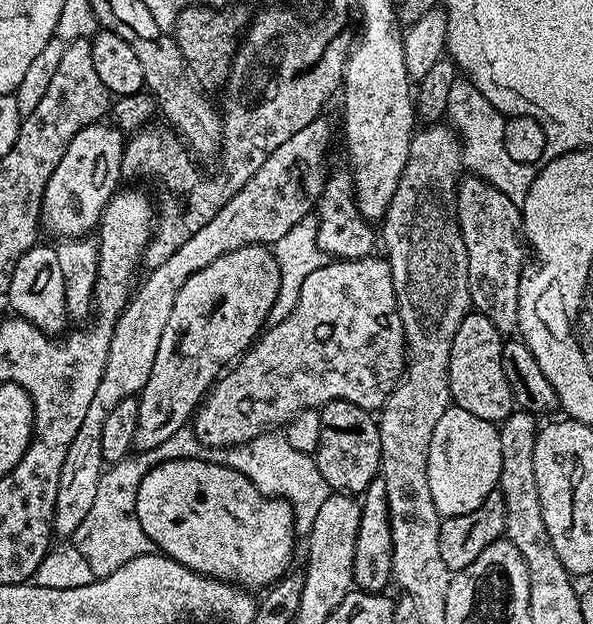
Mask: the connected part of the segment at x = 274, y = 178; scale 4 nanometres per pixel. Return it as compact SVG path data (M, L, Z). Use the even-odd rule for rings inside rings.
M325 117L313 119L311 125L299 129L295 137L283 141L283 145L279 145L279 149L275 149L263 165L259 165L255 177L251 177L251 181L247 181L247 185L243 185L243 189L239 189L239 193L235 193L235 197L231 197L231 201L227 201L227 205L223 205L223 209L219 209L219 213L215 213L215 217L211 217L211 221L195 233L195 237L187 237L175 253L156 264L142 283L140 280L139 286L129 297L129 303L122 309L119 321L115 321L103 377L99 377L95 398L83 417L83 425L79 425L79 433L75 433L67 449L63 473L59 473L59 493L55 493L53 514L53 529L58 536L76 536L77 527L83 525L83 517L91 513L101 472L106 466L102 448L103 424L119 401L140 396L147 385L147 377L151 377L151 368L155 365L155 353L159 353L163 329L167 329L175 297L179 297L179 289L183 289L187 277L191 277L191 273L199 273L199 269L207 269L211 261L240 247L274 245L295 225L310 218L325 188L325 154L332 139L333 131Z

